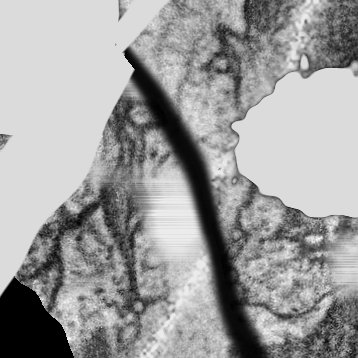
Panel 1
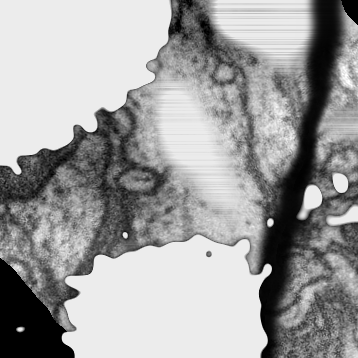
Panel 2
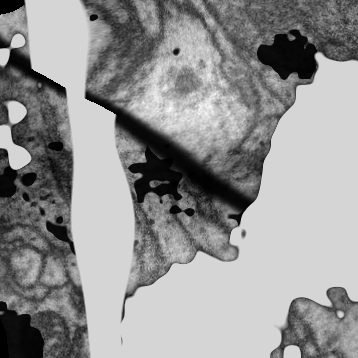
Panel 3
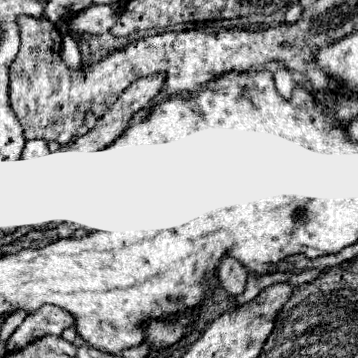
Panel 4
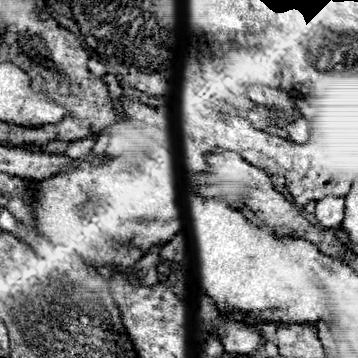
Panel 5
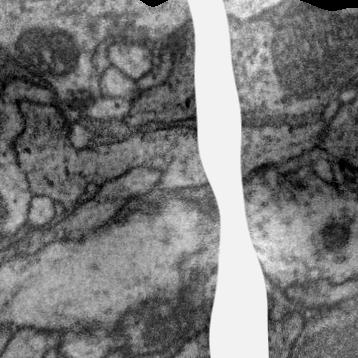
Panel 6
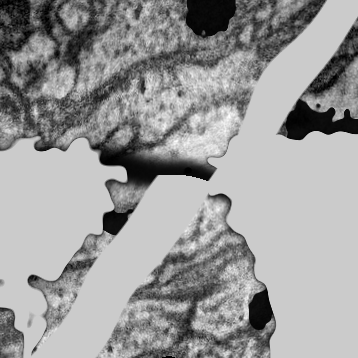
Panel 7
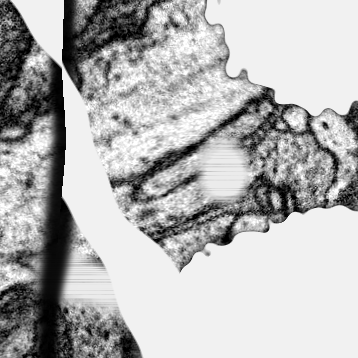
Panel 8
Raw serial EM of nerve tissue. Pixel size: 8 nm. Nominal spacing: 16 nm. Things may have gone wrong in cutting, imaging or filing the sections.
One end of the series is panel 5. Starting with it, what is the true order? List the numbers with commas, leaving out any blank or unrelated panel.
5, 6, 3, 4, 2, 8, 1, 7

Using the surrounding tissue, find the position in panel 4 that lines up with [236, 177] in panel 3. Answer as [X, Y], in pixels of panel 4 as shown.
[197, 259]

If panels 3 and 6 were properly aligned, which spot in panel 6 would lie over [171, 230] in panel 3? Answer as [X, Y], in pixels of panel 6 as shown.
[126, 160]

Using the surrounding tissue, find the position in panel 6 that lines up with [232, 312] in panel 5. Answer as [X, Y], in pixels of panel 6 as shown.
[99, 322]

